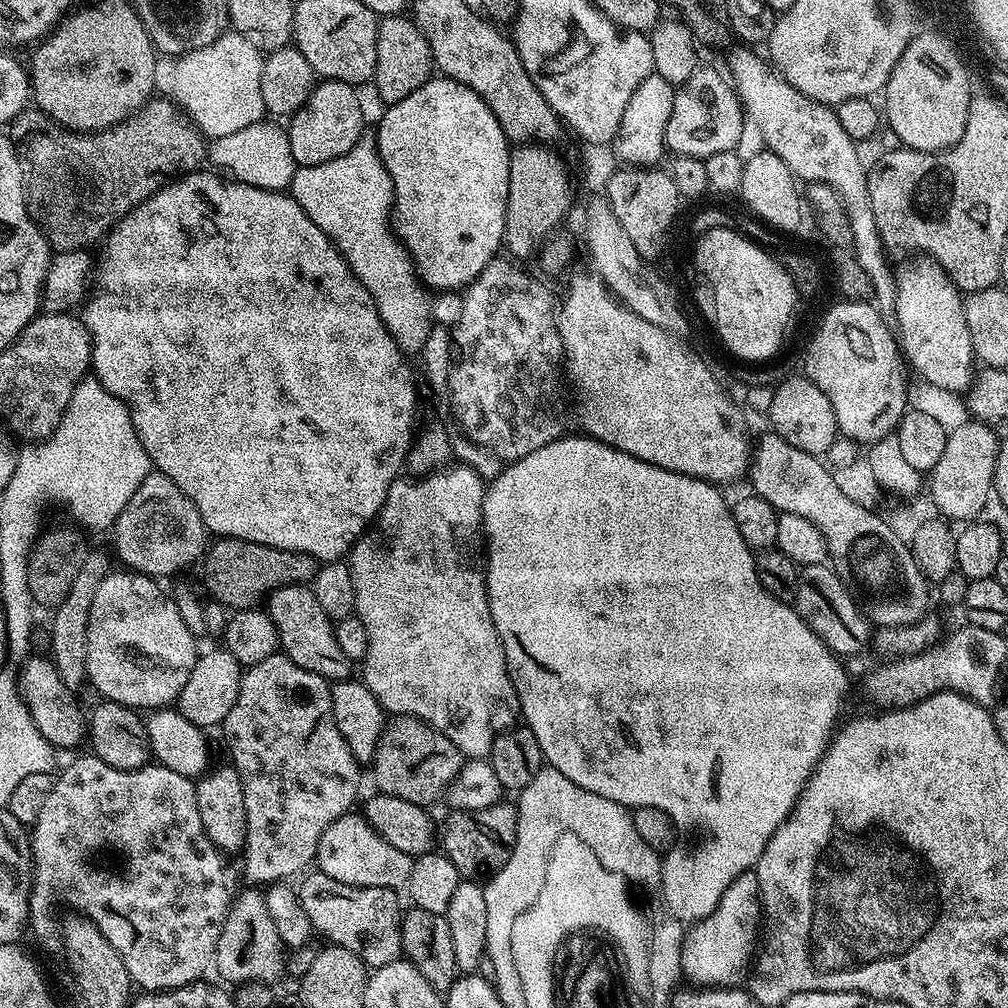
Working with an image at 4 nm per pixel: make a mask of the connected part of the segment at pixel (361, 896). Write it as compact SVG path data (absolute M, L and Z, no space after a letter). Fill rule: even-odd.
M319 870L312 871L298 884L298 895L306 914L310 914L313 929L319 935L321 932L329 945L350 950L350 954L358 954L358 958L372 970L401 959L402 907L396 897L399 895L393 889L359 888L338 882Z

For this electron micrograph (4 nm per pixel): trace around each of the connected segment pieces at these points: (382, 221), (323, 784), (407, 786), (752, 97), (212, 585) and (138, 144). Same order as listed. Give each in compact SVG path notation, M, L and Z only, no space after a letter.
M361 135L360 141L346 154L338 158L330 158L330 162L318 162L318 166L299 166L290 185L290 195L298 206L330 238L330 242L344 255L344 261L350 270L370 290L370 298L378 306L378 314L390 330L390 334L400 343L400 349L406 354L420 354L426 346L426 340L434 327L432 318L432 296L429 289L420 283L416 268L408 257L403 244L396 239L396 233L390 223L392 215L392 179L382 162L380 152L376 148L376 141L371 135Z
M277 654L270 658L262 658L262 662L251 665L241 675L238 698L234 702L234 706L230 706L230 714L226 714L222 731L224 731L224 740L228 743L229 750L232 751L231 763L242 778L244 797L246 798L246 822L248 823L248 829L246 830L246 843L242 848L242 854L248 859L248 880L252 883L249 885L267 886L287 881L289 878L292 878L288 876L294 875L295 872L301 871L300 873L303 873L309 867L307 864L311 860L313 863L317 859L320 850L320 839L326 830L326 826L333 824L337 818L353 807L352 803L356 800L356 791L360 788L362 765L359 760L354 758L354 754L350 754L350 746L346 746L346 738L342 738L342 734L334 722L332 690L329 681L325 680L323 676L302 670L302 666L295 664L289 656Z
M396 716L387 721L379 746L376 747L376 759L370 771L376 775L376 784L381 793L421 806L432 806L440 795L451 789L456 775L466 763L460 751L432 725L415 716Z
M736 46L728 52L730 54L726 70L744 108L745 119L756 126L767 151L778 154L799 181L828 184L844 197L851 220L854 258L869 275L872 300L879 318L892 335L899 335L898 276L895 271L892 272L886 260L886 249L878 234L873 207L870 205L867 169L862 164L857 143L842 129L835 109L818 103L790 86L790 82L786 82L771 63L756 52L759 51L748 46Z
M225 536L215 542L217 544L213 548L211 545L202 557L204 584L208 587L208 596L224 605L225 609L257 607L275 588L285 588L291 584L311 585L316 576L318 561L305 552L262 546L233 536Z
M149 99L139 111L122 124L102 132L69 132L53 124L45 112L25 110L10 124L10 136L26 169L28 215L44 231L44 237L56 252L87 249L95 240L103 241L112 227L127 212L146 202L163 185L197 171L206 160L206 140L199 128L179 104L171 99Z

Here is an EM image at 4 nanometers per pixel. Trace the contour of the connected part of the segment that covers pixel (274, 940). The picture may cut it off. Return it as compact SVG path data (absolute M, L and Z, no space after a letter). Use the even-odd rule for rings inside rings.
M248 890L237 901L231 903L228 917L220 927L220 937L216 943L214 968L220 971L221 981L229 980L232 986L244 984L247 980L275 981L279 972L286 968L286 949L274 930L270 910L266 910L264 892Z

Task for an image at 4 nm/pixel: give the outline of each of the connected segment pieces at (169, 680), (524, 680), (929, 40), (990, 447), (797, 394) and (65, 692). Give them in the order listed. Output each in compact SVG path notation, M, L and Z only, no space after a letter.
M116 570L109 571L108 577L98 586L98 590L94 594L94 602L90 606L90 622L86 630L86 670L88 675L86 677L89 685L93 684L101 693L99 694L103 699L113 700L119 704L125 704L127 708L134 708L137 710L155 710L179 701L180 691L182 686L186 686L186 682L190 678L190 674L196 665L196 658L198 655L197 637L192 635L190 630L186 630L186 622L182 622L182 614L178 610L176 600L170 598L159 588L157 581L151 576L144 576L141 572L134 572L131 570Z
M587 434L579 435L565 435L561 439L542 446L542 450L534 450L534 454L526 454L526 458L511 461L487 485L484 493L484 535L486 537L486 575L488 577L490 614L494 618L494 626L498 630L498 634L502 638L508 673L520 699L520 716L523 723L534 734L534 738L538 738L538 746L542 750L545 761L562 774L566 774L566 778L570 778L570 782L578 782L578 786L582 786L582 790L602 794L602 798L610 798L629 810L642 806L654 806L658 810L662 810L671 818L677 833L683 839L684 836L688 839L688 849L685 850L684 856L665 855L660 866L660 895L664 907L674 919L688 926L695 921L706 919L716 909L722 894L726 894L730 882L734 882L734 878L738 878L738 874L755 869L762 850L766 850L766 842L770 842L774 832L792 813L792 808L800 797L800 791L807 786L808 779L812 777L812 772L819 764L820 757L827 751L828 745L832 743L832 737L837 731L836 719L839 718L840 711L844 708L844 695L848 692L848 676L844 673L843 666L840 665L843 664L841 657L824 645L824 640L797 614L795 607L764 589L756 573L756 556L753 549L748 548L742 534L738 534L738 526L734 526L729 501L724 501L724 496L716 489L719 487L715 483L699 480L681 472L672 472L669 468L659 468L650 462L634 458L622 450L612 448L609 444L603 444L600 440L594 440Z
M920 30L903 50L888 76L882 89L882 112L886 117L887 127L893 128L898 134L903 147L919 152L943 152L946 148L954 147L962 138L970 114L970 98L973 92L967 87L964 69L960 67L960 61L956 60L954 54L955 48L955 43L943 31Z
M968 418L965 424L960 424L949 431L946 438L946 450L942 450L942 458L938 458L938 466L930 473L928 488L932 491L932 504L941 517L949 521L972 522L984 508L988 500L988 492L993 491L996 478L996 463L1001 437L996 436L997 429L993 425Z
M799 375L775 385L774 402L770 404L766 420L772 423L769 424L771 431L786 438L790 446L798 450L806 450L806 454L811 456L824 458L831 453L834 442L838 438L834 406L830 406L830 398L826 398L826 394L822 394L822 390L818 390L807 375Z
M29 655L24 661L18 677L20 696L30 710L30 718L34 718L34 726L38 726L38 734L46 738L53 749L72 748L86 736L86 712L76 705L73 689L64 685L58 678L56 664L47 655Z

